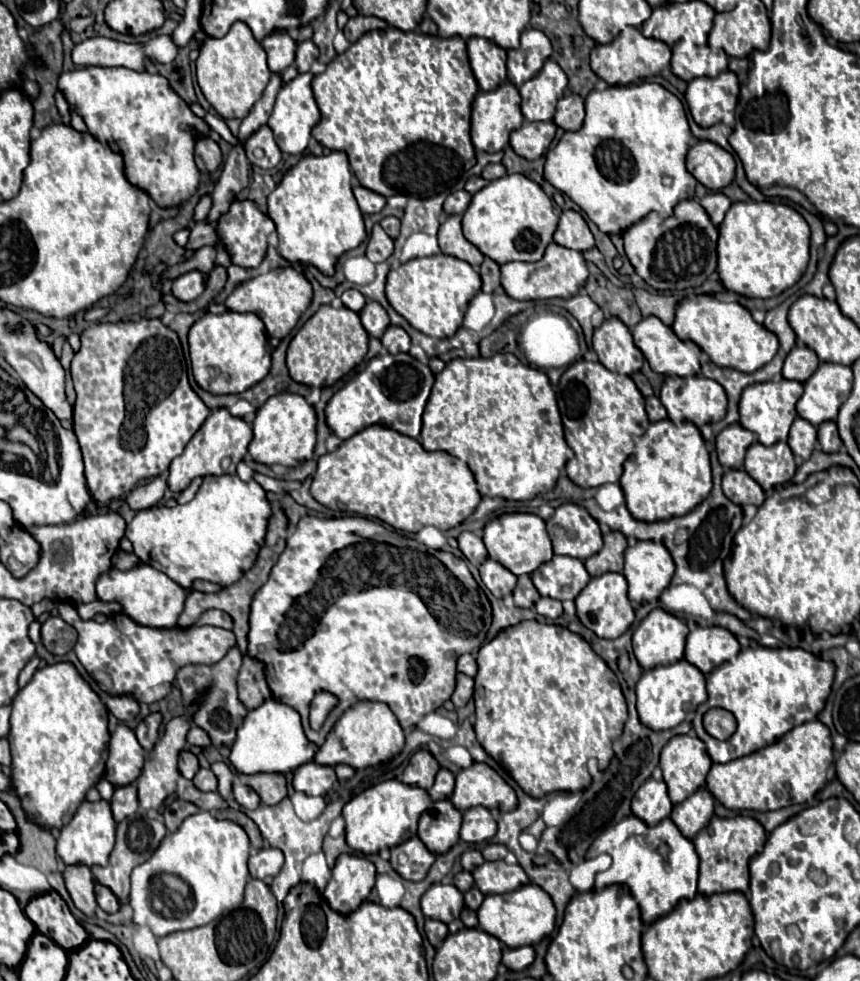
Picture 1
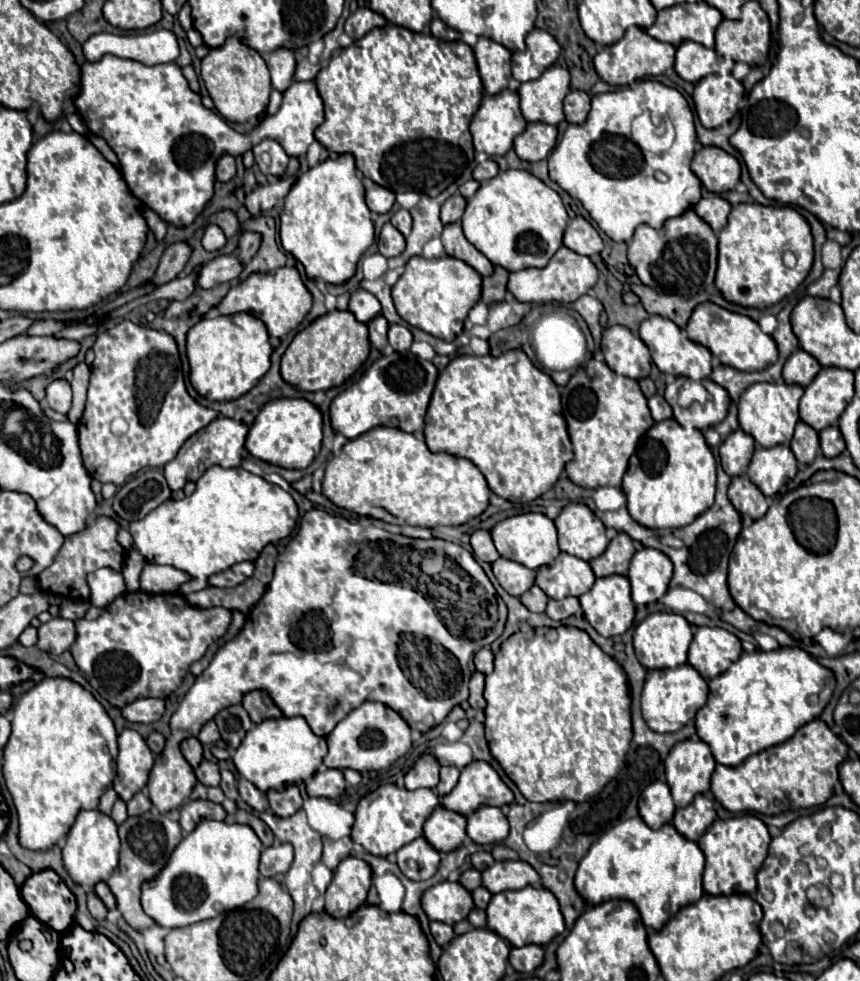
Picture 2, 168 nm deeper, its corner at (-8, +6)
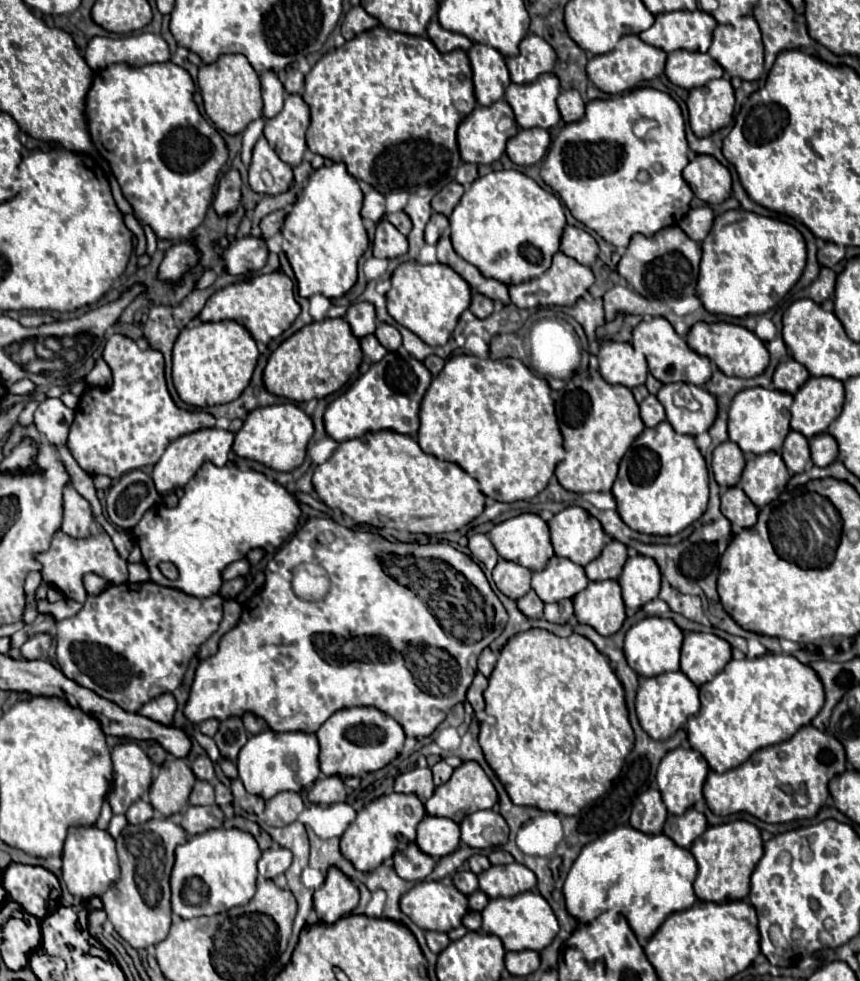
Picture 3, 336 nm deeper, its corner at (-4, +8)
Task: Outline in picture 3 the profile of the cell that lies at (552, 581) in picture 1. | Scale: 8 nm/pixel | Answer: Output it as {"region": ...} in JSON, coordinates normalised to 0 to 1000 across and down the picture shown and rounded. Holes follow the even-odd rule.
{"region":[[[642,567],[633,581],[619,583],[619,599],[630,614],[649,614],[656,610],[665,610],[681,597],[684,589],[679,579],[660,569]]]}

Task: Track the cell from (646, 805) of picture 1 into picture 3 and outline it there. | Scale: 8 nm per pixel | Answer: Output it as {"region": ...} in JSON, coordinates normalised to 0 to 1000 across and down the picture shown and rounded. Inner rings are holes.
{"region":[[[753,803],[742,811],[735,824],[733,842],[751,850],[767,850],[774,832],[777,832],[777,826],[770,818],[770,811],[765,809],[763,803]]]}

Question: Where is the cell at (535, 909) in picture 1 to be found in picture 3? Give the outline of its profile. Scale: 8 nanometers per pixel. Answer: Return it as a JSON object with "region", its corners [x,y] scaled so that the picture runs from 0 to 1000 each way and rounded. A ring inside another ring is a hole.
{"region":[[[614,907],[600,911],[595,915],[572,915],[567,924],[560,928],[560,950],[577,952],[588,968],[623,968],[628,970],[635,966],[644,954],[649,952],[649,938],[640,926],[640,922],[630,915],[628,909]]]}

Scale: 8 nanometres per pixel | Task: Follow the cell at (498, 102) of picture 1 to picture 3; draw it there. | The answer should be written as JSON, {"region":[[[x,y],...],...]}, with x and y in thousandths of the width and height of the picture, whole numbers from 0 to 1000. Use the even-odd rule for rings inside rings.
{"region":[[[579,102],[570,108],[553,108],[535,126],[533,130],[533,149],[535,149],[535,159],[540,165],[549,167],[572,167],[577,165],[586,153],[591,141],[595,141],[602,135],[602,126],[598,122],[598,114],[588,102]]]}

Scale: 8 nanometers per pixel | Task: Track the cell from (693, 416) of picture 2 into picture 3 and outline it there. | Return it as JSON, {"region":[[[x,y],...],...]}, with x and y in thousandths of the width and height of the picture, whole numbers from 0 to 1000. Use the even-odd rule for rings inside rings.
{"region":[[[772,391],[767,396],[767,400],[763,402],[765,408],[770,410],[770,414],[774,416],[774,428],[781,432],[781,436],[791,442],[802,442],[802,444],[821,440],[830,432],[830,426],[835,422],[830,404],[821,396],[807,393],[805,400],[807,400],[807,406],[814,410],[814,418],[802,420],[798,416],[784,414],[784,410],[781,410],[784,398],[786,398],[786,391]]]}

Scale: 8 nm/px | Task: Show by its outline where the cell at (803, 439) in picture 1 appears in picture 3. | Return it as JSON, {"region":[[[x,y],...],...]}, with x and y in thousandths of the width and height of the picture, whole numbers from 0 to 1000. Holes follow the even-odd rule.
{"region":[[[919,438],[919,442],[914,444],[912,451],[912,459],[909,459],[909,467],[916,475],[916,479],[921,483],[933,481],[937,471],[942,469],[942,455],[940,455],[940,446],[926,438]]]}

